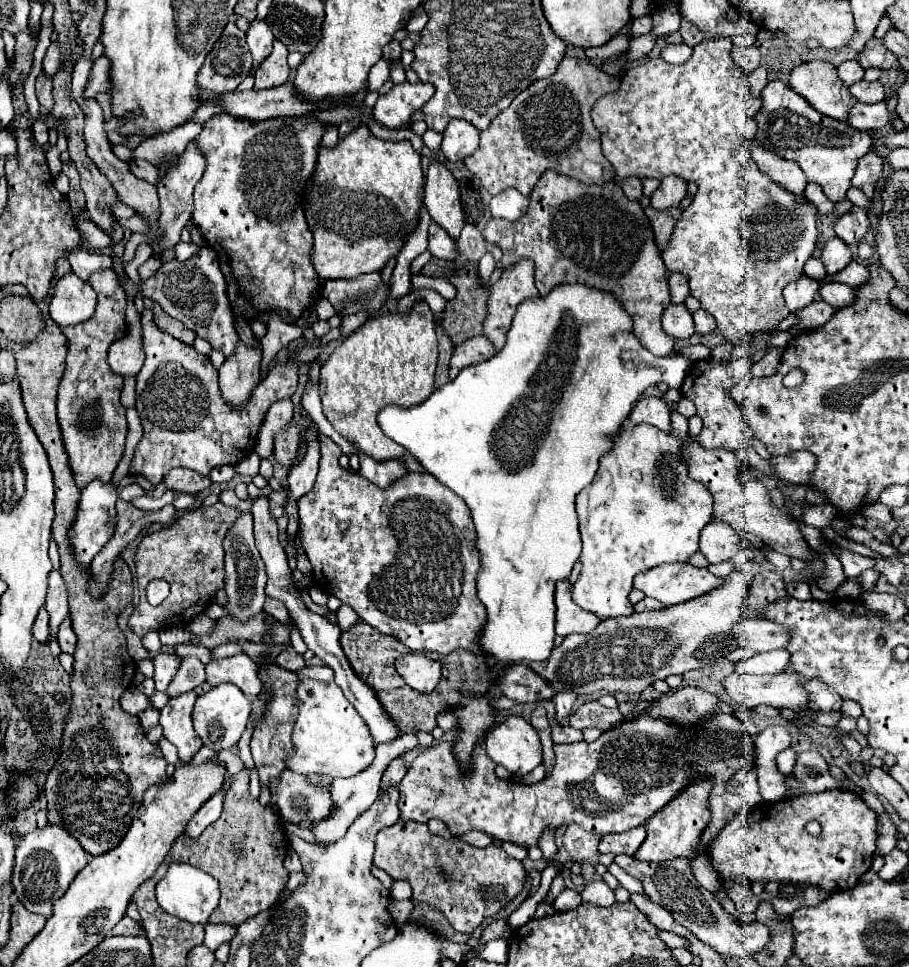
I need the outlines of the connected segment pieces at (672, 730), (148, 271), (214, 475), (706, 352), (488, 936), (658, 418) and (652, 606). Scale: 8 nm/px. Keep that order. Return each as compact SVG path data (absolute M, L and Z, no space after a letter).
M717 712L695 728L681 728L669 724L669 720L653 720L653 716L637 716L603 732L595 742L554 744L553 776L529 786L499 780L493 772L496 764L480 744L473 752L470 775L465 775L451 754L453 744L439 742L425 748L401 780L399 812L401 818L413 822L439 818L453 836L481 830L497 840L529 848L537 846L545 828L571 822L597 834L627 832L645 824L693 780L711 778L713 788L707 800L711 818L699 842L699 850L707 852L717 832L745 806L739 796L725 790L725 782L755 758L753 738L735 714Z
M151 257L138 268L138 273L140 277L145 280L155 275L160 266L161 262L155 257Z
M219 466L219 468L211 470L209 476L211 476L213 482L229 482L233 478L233 474L235 474L233 466Z
M697 344L697 346L685 346L685 348L681 348L679 354L685 356L685 358L689 358L689 360L701 360L701 358L709 358L711 350L707 346Z
M497 920L497 922L493 922L489 928L485 928L485 932L483 932L483 936L481 936L481 944L479 944L479 948L483 948L489 940L493 940L493 938L509 938L509 926L507 926L507 922L505 920Z
M641 398L633 414L629 414L631 424L651 424L663 432L671 432L671 410L661 398Z
M643 598L641 602L635 604L635 612L651 612L651 610L661 610L661 608L665 606L655 598Z

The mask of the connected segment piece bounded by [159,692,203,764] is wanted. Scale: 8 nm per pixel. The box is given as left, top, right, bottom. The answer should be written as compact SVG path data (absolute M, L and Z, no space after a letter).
M187 692L169 700L159 710L159 724L163 726L163 736L177 748L179 760L183 764L191 762L191 758L203 746L201 738L197 736L191 724L191 712L193 712L195 700L197 700L197 694Z

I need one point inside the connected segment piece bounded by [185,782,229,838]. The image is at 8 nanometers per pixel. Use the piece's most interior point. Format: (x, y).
(211, 810)

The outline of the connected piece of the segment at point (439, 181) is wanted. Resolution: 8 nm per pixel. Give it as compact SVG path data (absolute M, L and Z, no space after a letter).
M433 162L429 166L423 202L425 202L431 218L453 240L457 240L461 234L461 228L465 226L465 214L461 208L457 180L451 176L451 172L441 162Z

